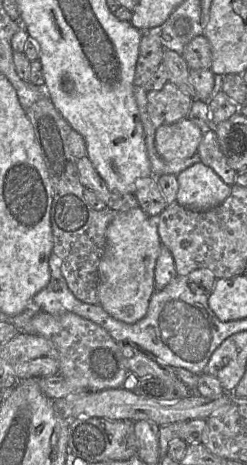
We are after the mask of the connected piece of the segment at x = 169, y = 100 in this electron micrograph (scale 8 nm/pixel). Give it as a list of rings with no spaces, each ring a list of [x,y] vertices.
[[[167,82],[161,90],[147,93],[147,110],[155,128],[187,118],[193,99]]]

